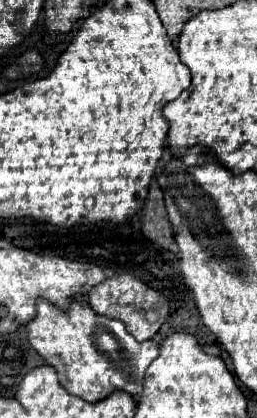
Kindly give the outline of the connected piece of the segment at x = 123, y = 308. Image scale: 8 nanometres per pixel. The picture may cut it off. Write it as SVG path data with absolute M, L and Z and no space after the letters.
M119 275L113 279L105 279L103 283L99 283L99 287L93 287L87 293L87 301L95 313L107 315L111 319L121 319L125 323L127 331L137 341L151 339L159 331L159 327L165 323L167 313L169 313L169 301L163 299L163 295L159 291L151 289L137 275Z

